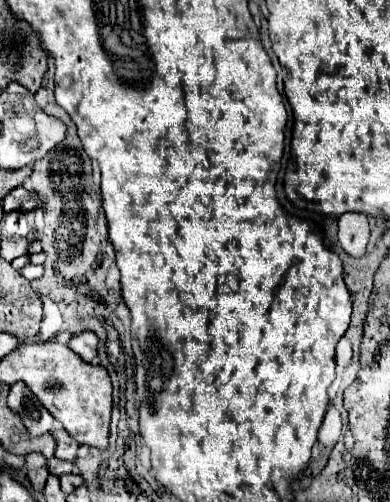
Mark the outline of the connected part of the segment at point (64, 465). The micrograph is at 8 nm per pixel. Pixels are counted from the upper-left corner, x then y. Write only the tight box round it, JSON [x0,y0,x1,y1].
[46,458,74,476]

